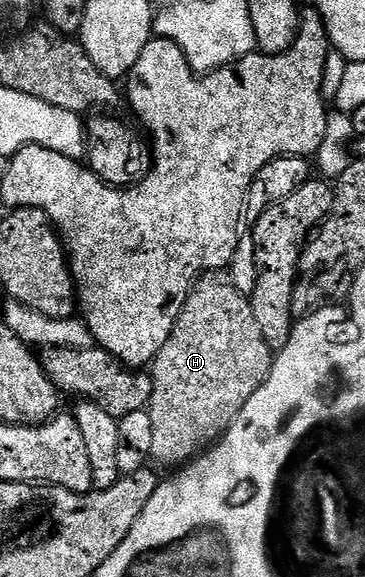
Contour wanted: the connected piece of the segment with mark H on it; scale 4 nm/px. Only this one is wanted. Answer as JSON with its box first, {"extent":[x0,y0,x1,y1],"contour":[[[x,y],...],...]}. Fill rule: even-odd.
{"extent":[148,273,274,465],"contour":[[[206,273],[193,285],[185,299],[185,312],[177,318],[167,345],[153,358],[153,396],[148,405],[155,425],[152,458],[161,463],[184,465],[209,450],[228,431],[243,405],[251,401],[255,389],[273,372],[274,348],[269,346],[259,321],[255,319],[250,296],[242,293],[225,273]]]}

